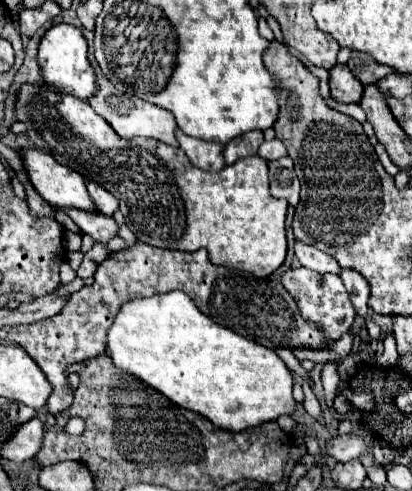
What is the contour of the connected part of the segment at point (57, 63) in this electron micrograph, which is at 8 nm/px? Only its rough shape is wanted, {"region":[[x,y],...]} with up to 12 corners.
{"region":[[57,24],[39,44],[47,84],[81,100],[97,90],[87,40]]}

